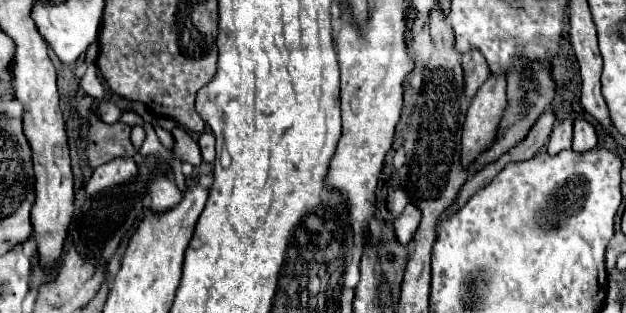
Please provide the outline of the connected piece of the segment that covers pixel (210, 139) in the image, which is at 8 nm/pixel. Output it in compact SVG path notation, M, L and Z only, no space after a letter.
M209 131L201 133L199 147L201 147L201 153L203 153L203 161L213 163L215 161L215 135L209 133Z

